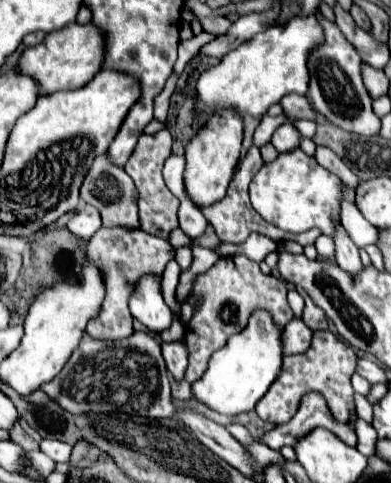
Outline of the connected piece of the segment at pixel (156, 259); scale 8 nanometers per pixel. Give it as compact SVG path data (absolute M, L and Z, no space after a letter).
M101 227L89 241L87 257L95 261L97 267L101 267L105 279L107 279L107 299L103 301L103 311L99 313L97 321L93 319L87 325L87 333L93 339L103 341L119 341L131 335L131 313L129 313L129 297L133 293L135 283L143 275L158 275L162 277L167 263L172 260L175 249L171 244L160 238L143 235L141 229L135 231L123 231L121 227L105 229Z

